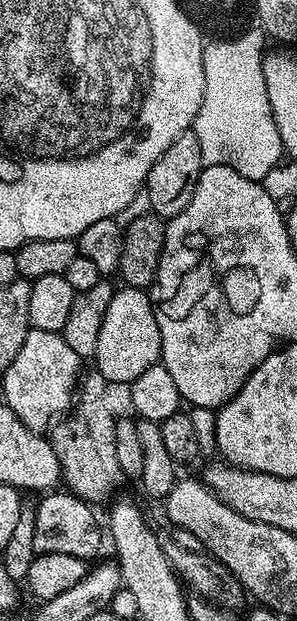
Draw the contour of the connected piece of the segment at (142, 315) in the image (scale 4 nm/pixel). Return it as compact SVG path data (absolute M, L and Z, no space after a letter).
M127 285L113 290L110 305L106 305L106 317L98 329L98 349L94 360L105 384L124 383L130 385L138 373L146 373L150 365L161 362L158 321L154 317L152 296L147 290Z

